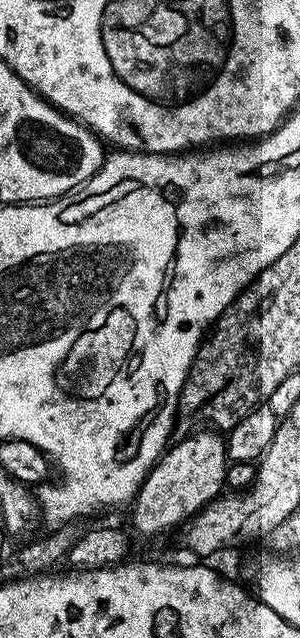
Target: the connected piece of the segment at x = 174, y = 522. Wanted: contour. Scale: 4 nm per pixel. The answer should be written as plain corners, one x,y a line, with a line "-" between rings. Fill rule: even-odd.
198,429
186,438
179,438
154,464
138,488
132,500
133,530
142,535
166,535
173,527
181,528
223,494
227,468
226,441
217,430

